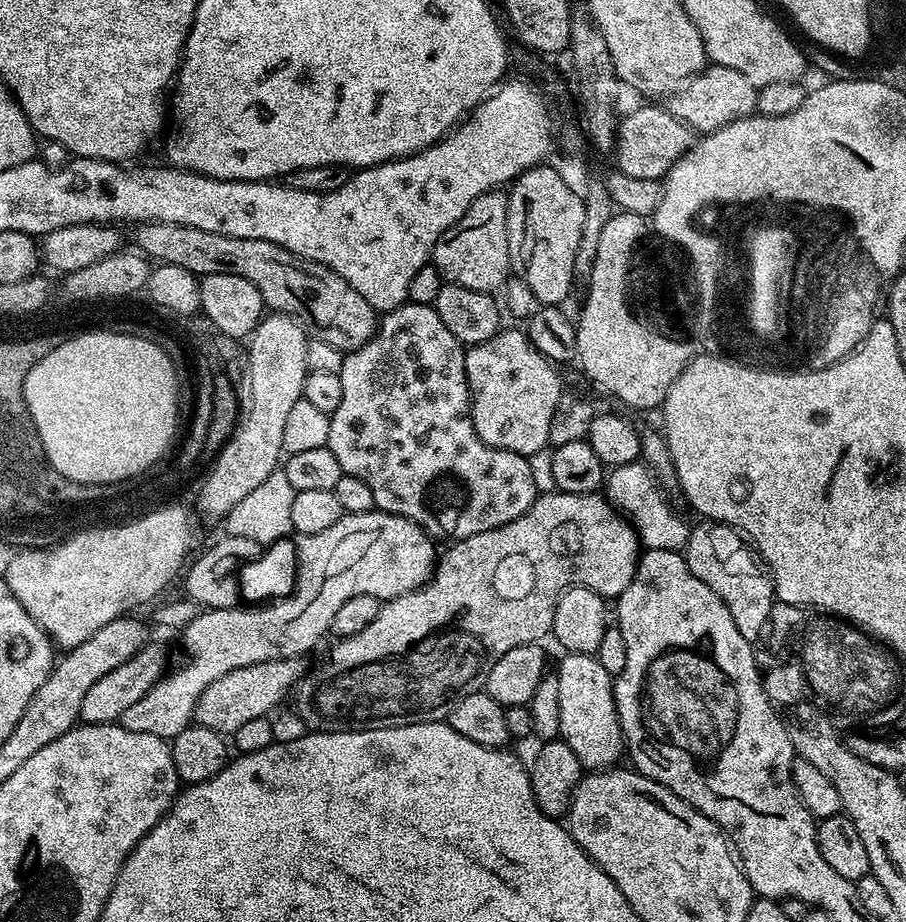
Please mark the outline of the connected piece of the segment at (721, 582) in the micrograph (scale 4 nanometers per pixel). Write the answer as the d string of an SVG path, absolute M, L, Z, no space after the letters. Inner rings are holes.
M709 519L700 523L704 524L693 527L688 533L688 542L682 549L683 558L694 578L702 578L702 582L706 582L710 590L722 598L726 610L730 610L730 618L734 618L734 626L738 626L738 634L755 641L761 635L774 603L771 579L766 575L757 553L737 529Z

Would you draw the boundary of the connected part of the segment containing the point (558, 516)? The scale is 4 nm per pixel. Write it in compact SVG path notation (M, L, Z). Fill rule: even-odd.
M559 490L537 495L530 509L530 515L532 515L532 540L530 537L524 536L525 517L523 515L515 516L513 520L498 526L494 530L486 530L473 536L457 539L453 543L456 545L441 560L439 557L438 565L434 570L434 577L430 583L411 592L408 596L399 596L381 603L378 610L378 618L374 618L374 622L370 622L370 626L366 626L366 630L358 630L358 634L343 637L339 641L340 645L333 650L332 656L330 656L330 663L334 666L340 666L342 660L348 660L348 662L344 662L344 666L350 666L350 680L354 680L354 684L356 682L358 684L366 684L366 692L368 692L366 698L370 698L370 692L374 692L374 704L368 702L368 708L372 708L372 712L400 710L402 706L408 706L408 704L414 702L414 722L443 721L447 717L448 711L451 710L452 703L460 699L465 690L471 689L475 685L472 683L479 676L481 679L485 669L491 666L499 656L506 654L506 650L510 650L519 644L543 641L543 636L547 637L551 633L554 610L558 606L562 593L567 592L570 588L585 588L586 590L594 590L599 596L605 598L618 598L622 594L622 590L626 590L626 586L630 586L630 582L636 573L636 562L642 545L633 525L613 507L607 505L603 495L601 495L602 497L598 495L595 491L562 492Z

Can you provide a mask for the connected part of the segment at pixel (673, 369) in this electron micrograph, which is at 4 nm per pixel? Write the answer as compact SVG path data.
M617 211L615 215L602 227L602 234L598 238L597 246L594 249L596 257L590 261L590 268L596 272L596 280L587 277L586 288L588 297L584 300L584 309L580 312L580 320L575 321L576 325L576 350L575 359L580 359L584 372L600 388L605 388L612 396L617 396L624 404L632 408L656 408L663 405L668 396L670 386L682 374L684 367L688 365L691 356L688 348L680 348L680 344L668 344L668 340L656 340L644 328L636 328L632 320L628 320L628 312L624 312L624 304L620 304L620 276L624 276L624 264L634 259L632 252L636 248L636 240L644 236L645 217L638 213Z

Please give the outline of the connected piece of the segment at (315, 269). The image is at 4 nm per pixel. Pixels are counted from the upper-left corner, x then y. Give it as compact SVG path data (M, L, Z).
M181 224L139 225L138 240L145 257L161 264L173 264L185 268L199 278L211 272L234 274L246 278L258 290L265 309L281 316L289 316L316 335L321 344L336 348L341 354L354 352L366 346L378 331L378 313L350 282L338 278L334 270L313 260L304 260L287 252L282 246L265 240L234 238L226 234L214 234L210 230L198 230Z

